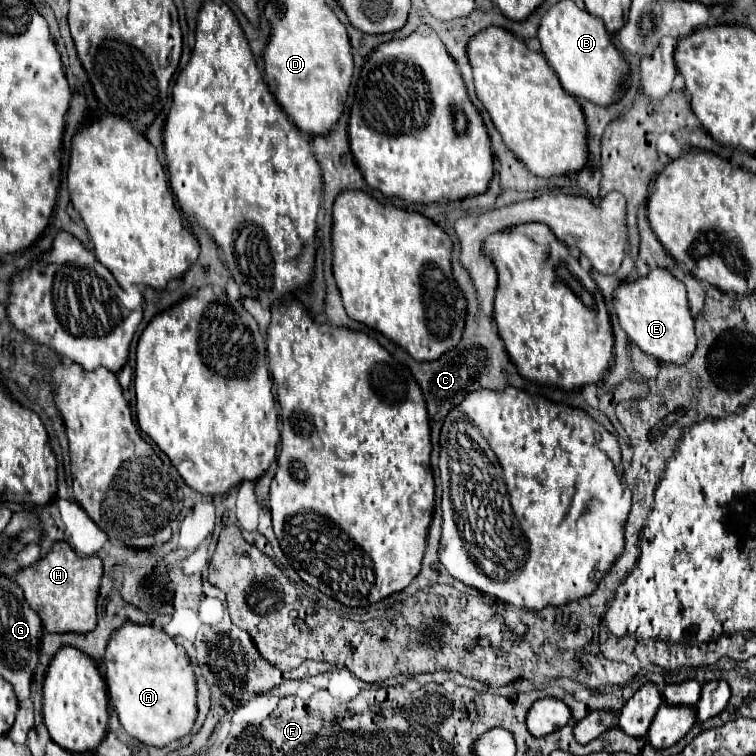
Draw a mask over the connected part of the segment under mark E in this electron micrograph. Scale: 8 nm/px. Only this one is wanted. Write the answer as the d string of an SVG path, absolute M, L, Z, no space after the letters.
M655 268L647 276L635 282L623 282L613 292L613 304L621 322L621 328L627 332L629 340L637 344L645 354L661 360L683 366L689 362L697 348L693 316L687 304L685 286L665 272L663 268Z

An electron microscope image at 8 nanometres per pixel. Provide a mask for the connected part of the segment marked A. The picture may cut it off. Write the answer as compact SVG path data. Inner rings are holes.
M125 622L115 630L105 652L105 680L121 726L135 740L165 748L191 732L197 718L195 672L185 648L161 628Z

